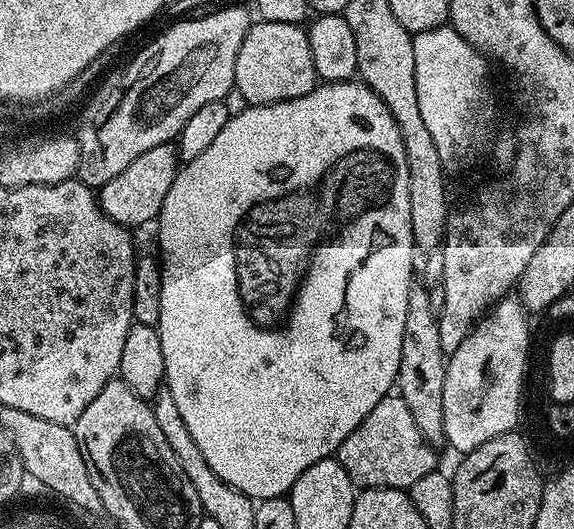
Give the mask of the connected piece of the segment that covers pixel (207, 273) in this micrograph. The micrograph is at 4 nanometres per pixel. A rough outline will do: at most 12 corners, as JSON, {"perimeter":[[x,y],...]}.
{"perimeter":[[361,81],[156,220],[171,391],[285,496],[395,390],[408,157]]}

